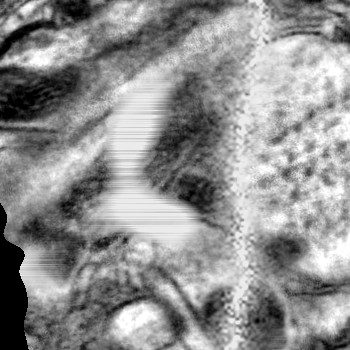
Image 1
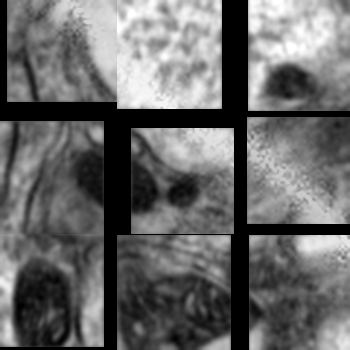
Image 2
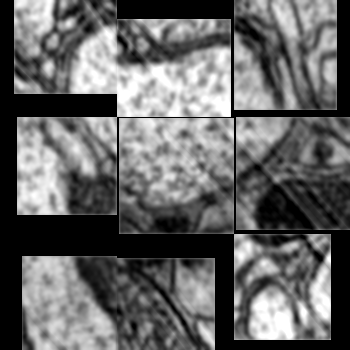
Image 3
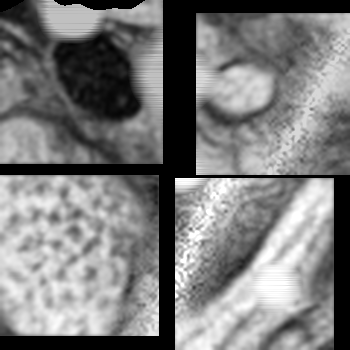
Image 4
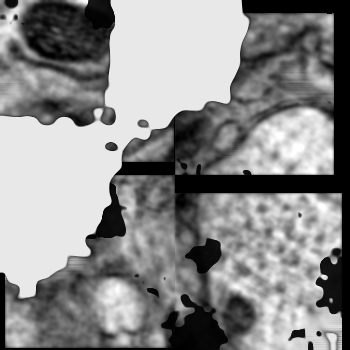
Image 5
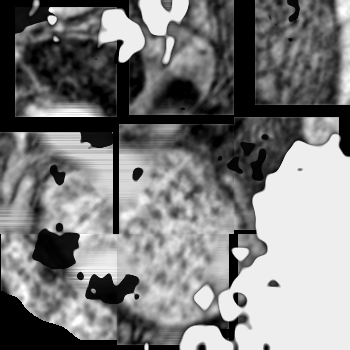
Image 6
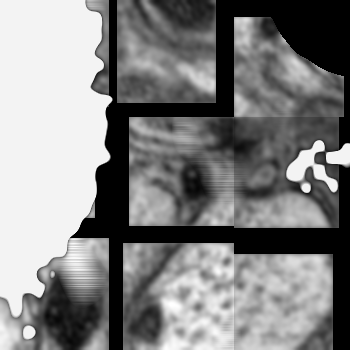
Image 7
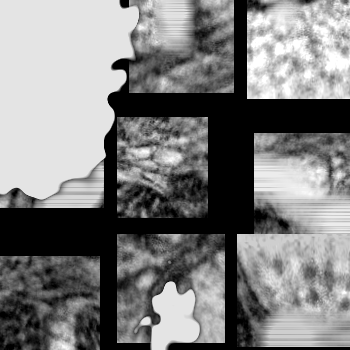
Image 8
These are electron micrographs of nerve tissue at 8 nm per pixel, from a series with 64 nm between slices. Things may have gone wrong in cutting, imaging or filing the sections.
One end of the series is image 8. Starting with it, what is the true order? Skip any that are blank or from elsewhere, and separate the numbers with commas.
8, 2, 5, 7, 1, 4, 3, 6

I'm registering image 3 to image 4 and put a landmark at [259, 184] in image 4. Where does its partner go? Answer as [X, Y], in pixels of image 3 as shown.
[136, 344]

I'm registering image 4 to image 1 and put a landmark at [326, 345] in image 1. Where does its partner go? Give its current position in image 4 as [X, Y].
[12, 58]

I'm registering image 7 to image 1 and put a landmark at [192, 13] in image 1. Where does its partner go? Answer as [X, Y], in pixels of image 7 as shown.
[337, 111]

